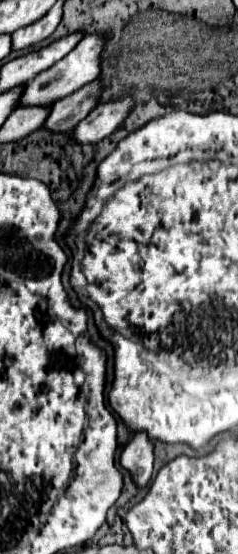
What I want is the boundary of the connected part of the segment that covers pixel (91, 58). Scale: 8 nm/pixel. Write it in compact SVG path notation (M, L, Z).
M85 35L81 39L81 43L77 43L77 47L69 55L65 55L65 59L61 59L57 65L45 69L41 75L37 75L33 81L29 81L25 85L25 91L21 93L17 107L47 107L71 93L75 93L83 85L95 81L101 71L101 67L99 67L101 51L103 51L101 35Z

